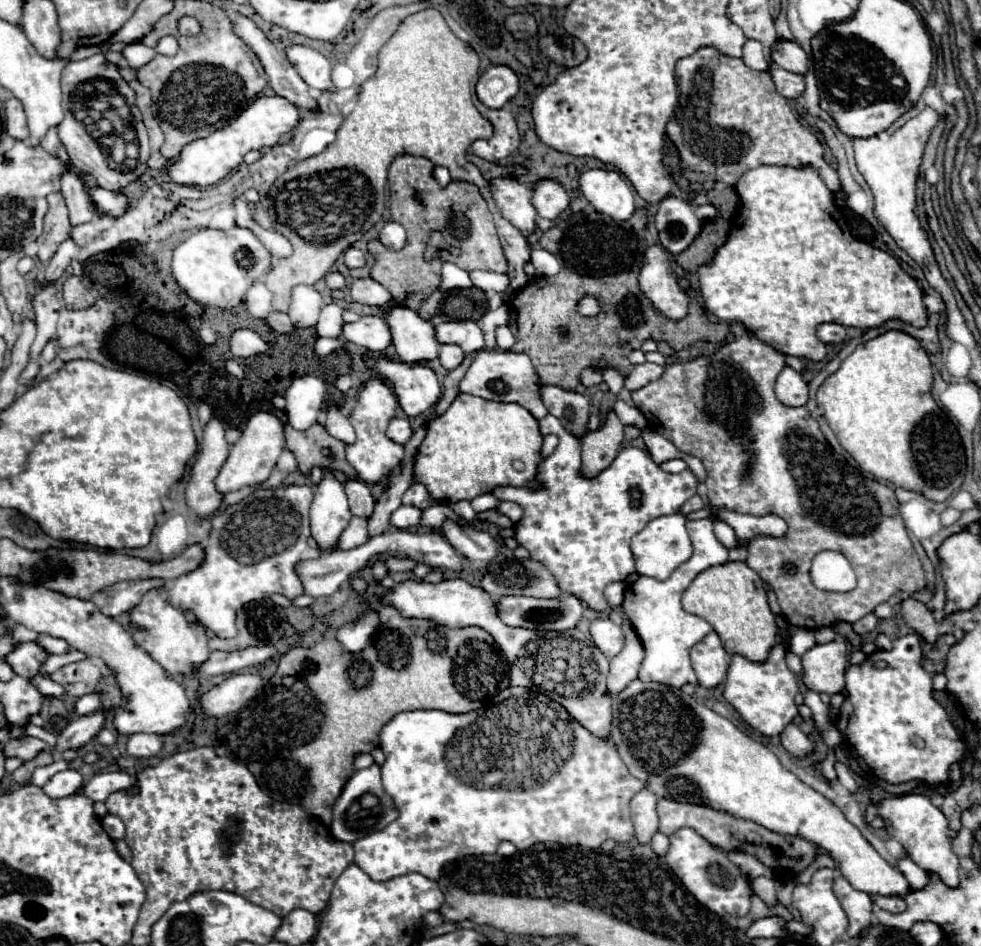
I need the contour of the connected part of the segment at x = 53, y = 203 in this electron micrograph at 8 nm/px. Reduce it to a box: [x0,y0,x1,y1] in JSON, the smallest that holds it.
[37,193,71,263]

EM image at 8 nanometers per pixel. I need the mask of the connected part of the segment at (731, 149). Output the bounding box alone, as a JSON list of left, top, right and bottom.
[667,47,841,193]

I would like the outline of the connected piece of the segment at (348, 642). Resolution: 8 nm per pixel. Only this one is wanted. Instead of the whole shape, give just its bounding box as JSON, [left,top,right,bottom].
[337,613,379,653]

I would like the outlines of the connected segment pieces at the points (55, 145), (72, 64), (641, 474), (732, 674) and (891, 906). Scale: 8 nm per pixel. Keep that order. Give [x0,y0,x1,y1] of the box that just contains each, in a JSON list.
[[41,127,69,161],[61,53,135,105],[493,415,697,611],[725,643,799,735],[873,895,905,913]]

